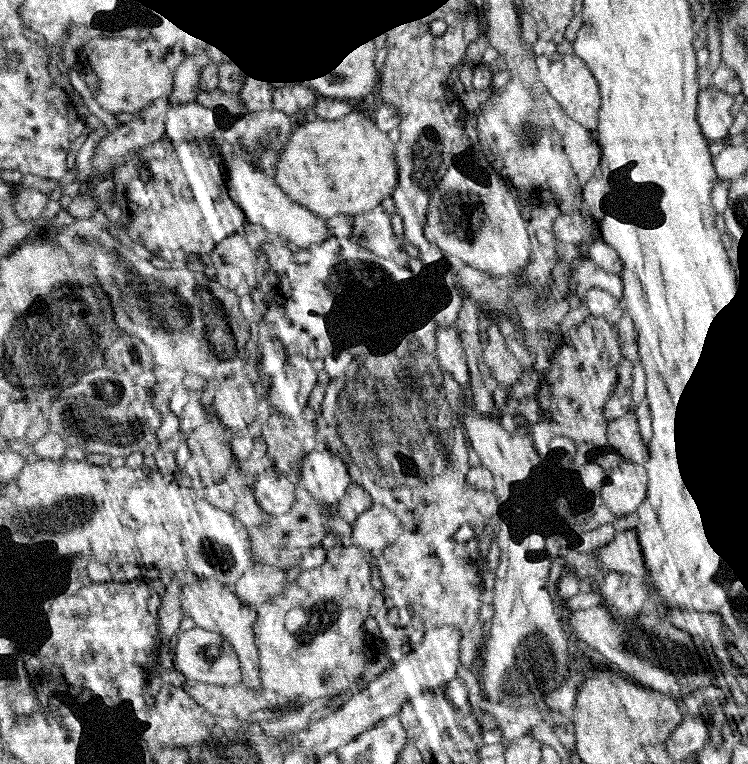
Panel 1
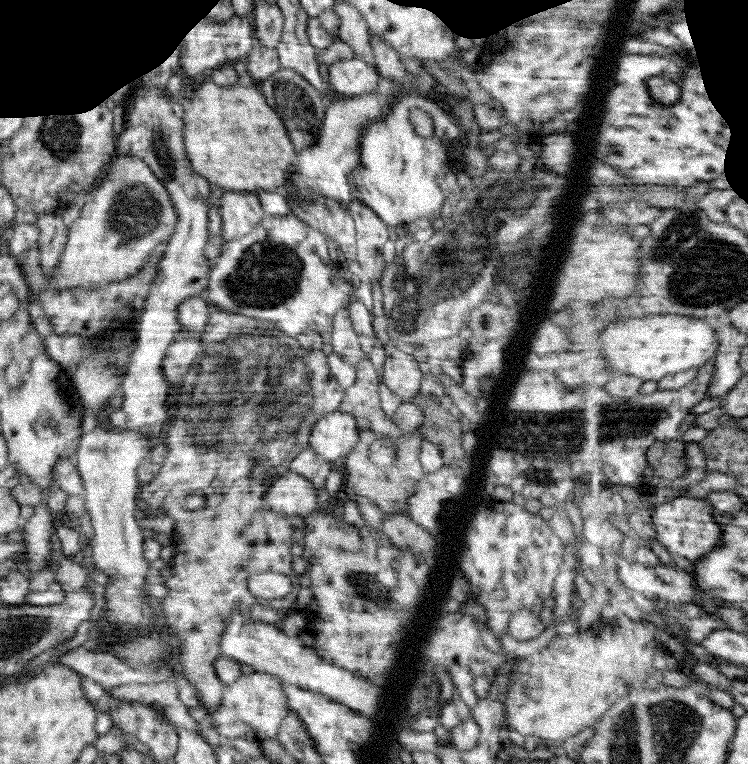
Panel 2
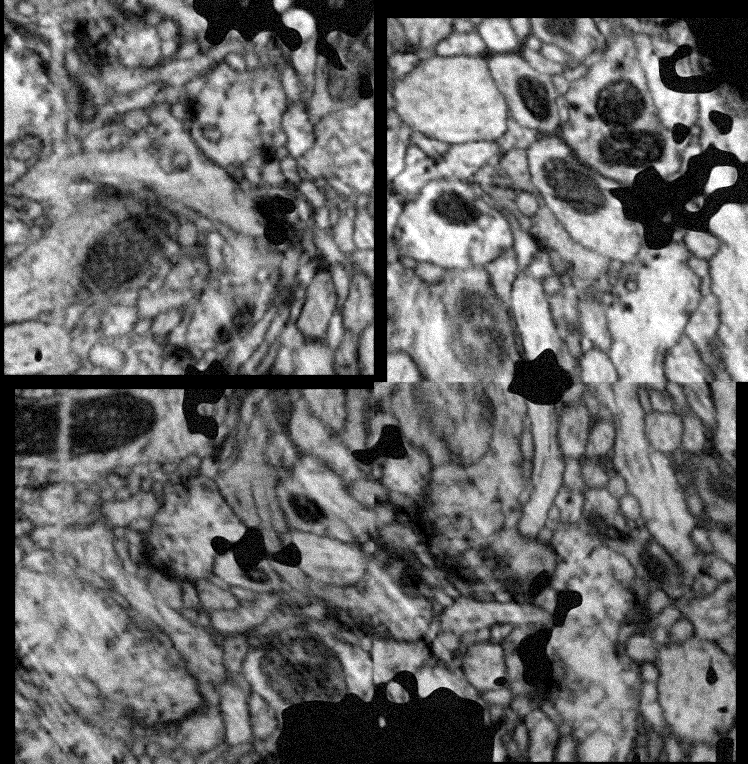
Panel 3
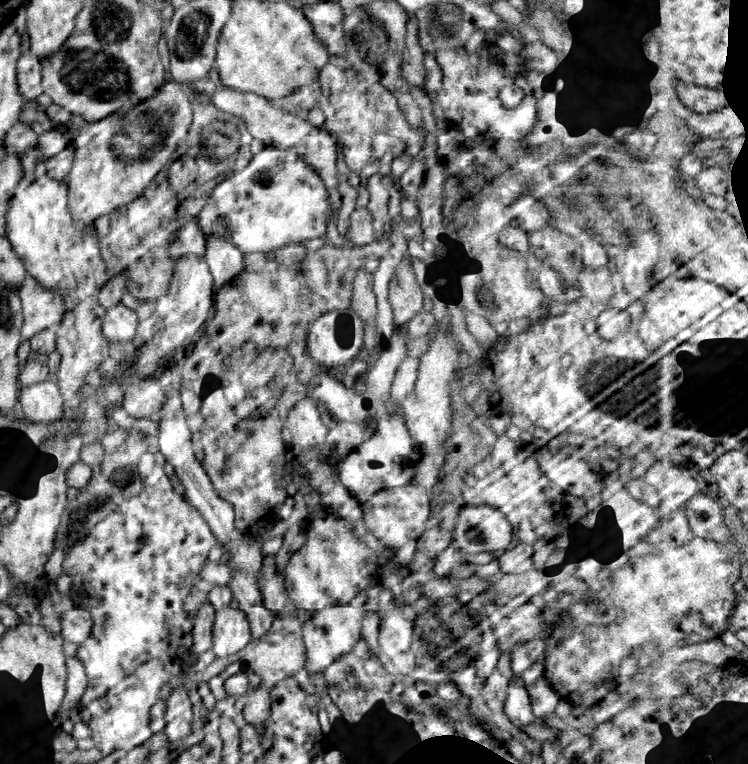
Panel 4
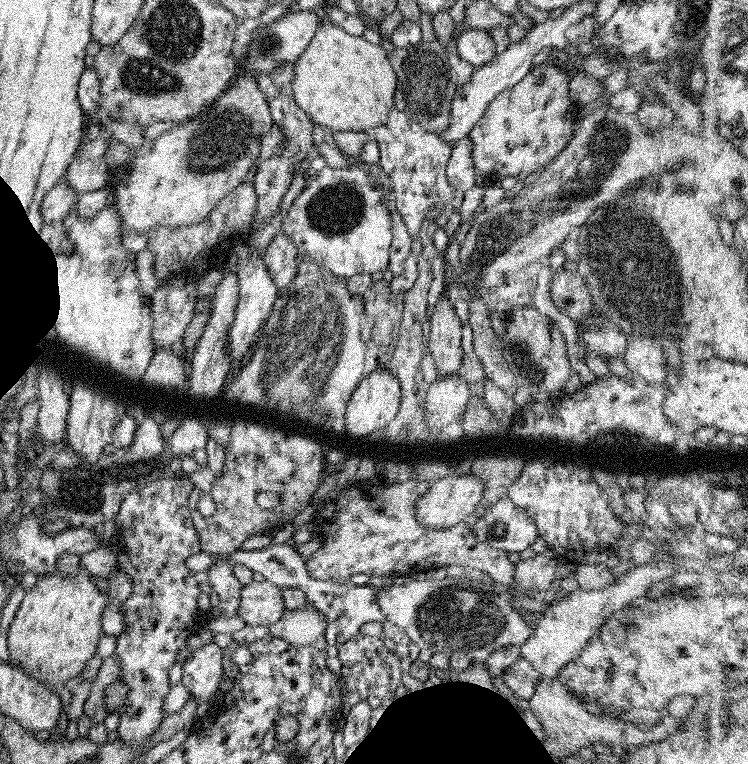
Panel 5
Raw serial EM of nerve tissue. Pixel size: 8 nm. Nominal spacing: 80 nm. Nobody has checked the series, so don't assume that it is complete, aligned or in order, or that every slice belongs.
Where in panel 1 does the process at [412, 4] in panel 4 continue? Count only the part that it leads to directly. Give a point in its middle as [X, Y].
[192, 121]

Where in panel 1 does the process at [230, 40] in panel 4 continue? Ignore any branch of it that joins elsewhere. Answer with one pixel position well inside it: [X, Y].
[346, 167]

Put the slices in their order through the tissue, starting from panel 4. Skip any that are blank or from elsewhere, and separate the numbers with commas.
4, 3, 5, 2, 1

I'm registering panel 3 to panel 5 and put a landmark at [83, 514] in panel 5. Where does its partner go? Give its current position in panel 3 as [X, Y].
[671, 580]

